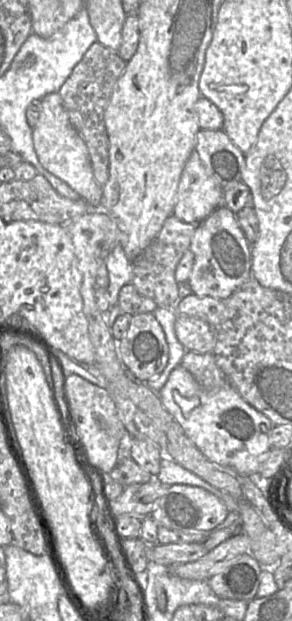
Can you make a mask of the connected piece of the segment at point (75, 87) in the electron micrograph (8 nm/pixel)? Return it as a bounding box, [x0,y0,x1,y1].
[58,41,127,187]

